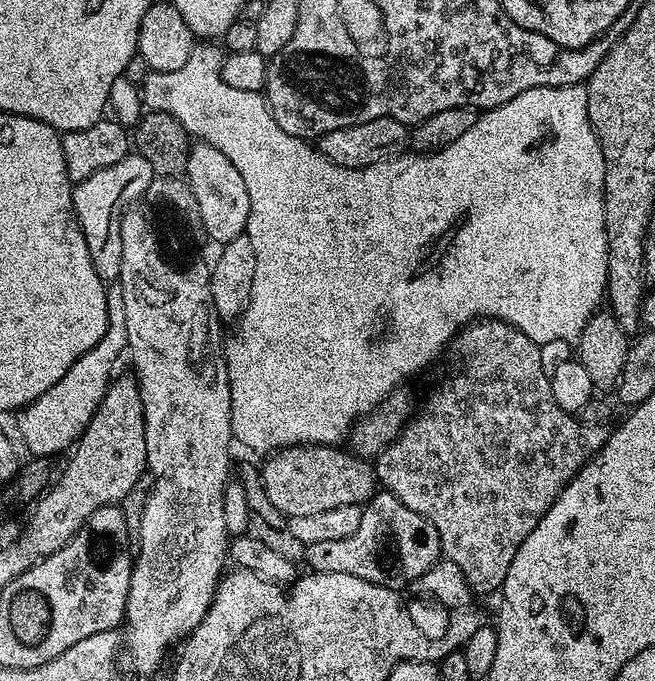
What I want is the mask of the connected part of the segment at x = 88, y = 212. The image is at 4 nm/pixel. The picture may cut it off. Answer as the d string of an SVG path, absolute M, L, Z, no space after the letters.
M129 154L122 162L90 174L90 178L75 181L72 189L72 209L80 223L82 234L86 238L86 250L90 250L90 262L98 270L100 279L105 282L116 282L122 270L122 218L129 206L137 203L136 199L147 193L152 185L154 173L150 162L139 154Z

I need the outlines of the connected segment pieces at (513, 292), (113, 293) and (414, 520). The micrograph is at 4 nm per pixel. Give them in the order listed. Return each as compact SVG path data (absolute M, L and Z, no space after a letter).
M571 84L570 86L558 86L557 88L535 88L518 94L518 98L510 98L497 108L489 108L481 111L476 117L474 126L465 130L461 136L450 146L446 146L437 152L425 152L423 154L401 154L391 156L389 160L374 162L365 168L347 168L330 162L322 155L319 147L313 146L307 140L300 140L296 136L286 134L278 122L274 122L274 114L268 109L267 99L261 93L250 90L234 90L234 86L226 86L220 102L212 100L212 104L206 104L198 110L196 122L200 124L200 138L203 143L212 144L214 150L222 150L230 162L242 174L242 182L246 182L246 190L250 193L250 218L248 219L248 231L246 235L250 238L250 246L254 246L254 258L256 269L254 270L254 286L250 286L250 302L246 306L243 316L238 321L240 332L227 337L226 355L228 358L228 377L230 378L230 398L232 399L232 434L237 445L249 448L252 452L264 452L271 454L280 451L281 448L293 448L296 444L326 444L336 446L341 443L340 439L351 433L353 424L362 416L367 416L386 399L391 392L401 387L400 382L404 376L410 376L419 368L424 368L444 348L444 343L451 341L461 328L481 319L501 320L526 334L534 343L541 346L552 344L555 340L579 341L580 335L584 333L584 327L589 318L596 315L606 296L608 286L608 239L606 238L606 222L604 221L604 159L602 158L602 146L596 137L596 131L592 128L590 114L588 113L588 89L584 84Z
M119 287L108 288L108 329L106 334L46 394L42 394L32 404L27 404L19 413L20 436L24 444L36 458L49 458L55 452L71 449L86 426L92 421L92 415L98 410L102 398L106 394L110 381L113 379L112 367L116 364L120 352L125 351L128 339L124 329L124 311L122 310L122 294Z
M377 491L363 505L362 522L350 538L338 538L338 542L316 542L307 545L306 564L313 572L326 574L350 574L383 588L404 590L407 584L415 585L441 559L438 530L422 514L410 510L397 496Z

